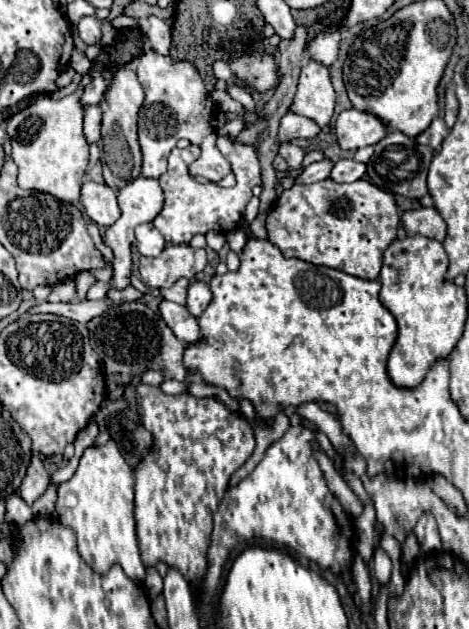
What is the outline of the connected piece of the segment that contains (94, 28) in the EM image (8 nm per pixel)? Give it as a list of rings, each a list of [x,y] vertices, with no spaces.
[[[83,17],[77,25],[79,29],[79,37],[87,43],[87,45],[95,45],[101,39],[101,21],[97,17]]]

